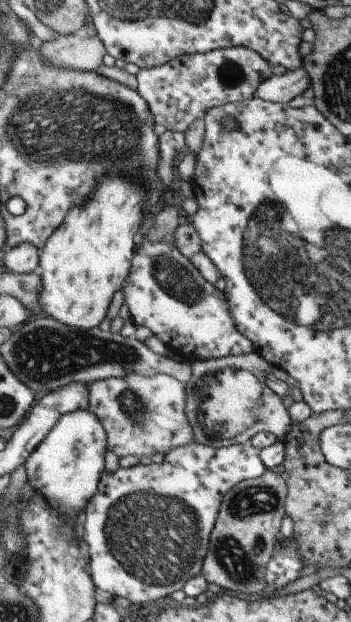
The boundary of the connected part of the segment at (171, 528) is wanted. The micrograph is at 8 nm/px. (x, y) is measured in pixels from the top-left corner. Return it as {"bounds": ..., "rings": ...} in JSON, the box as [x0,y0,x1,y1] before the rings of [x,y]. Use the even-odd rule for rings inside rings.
{"bounds":[84,442,267,605],"rings":[[[193,442],[167,453],[163,462],[135,467],[119,467],[115,473],[102,475],[99,491],[87,505],[84,544],[90,556],[90,572],[96,587],[115,596],[125,597],[132,605],[169,597],[202,574],[204,561],[210,552],[211,531],[221,511],[227,493],[245,480],[263,477],[267,467],[261,451],[252,442],[227,447],[215,447]]]}

